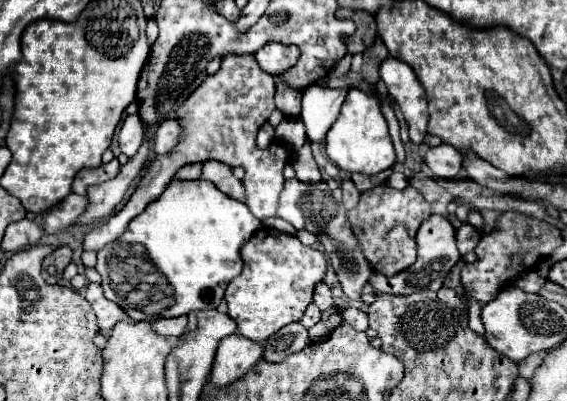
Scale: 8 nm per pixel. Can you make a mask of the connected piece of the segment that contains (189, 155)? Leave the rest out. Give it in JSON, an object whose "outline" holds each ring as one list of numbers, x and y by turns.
{"outline":[[229,53,221,59,221,69,215,75,207,75,205,81,185,99,185,103,175,111,175,119,181,123,181,147,167,155,157,155,145,167,145,175,139,181,139,187,127,201,127,205,113,215,107,223,97,225,93,231,85,235,85,249,99,251,109,241,117,241,123,231,127,229,129,221,137,217,151,201,159,199,169,181,175,177,177,169,189,163,205,163,205,161,221,161,231,167,243,167,245,177,245,205,253,211,257,219,275,217,279,193,283,187,283,169,291,161,289,149,259,149,257,147,257,131,269,119,271,111,275,109,275,81,273,75,265,73,253,54,243,53,235,55]]}

